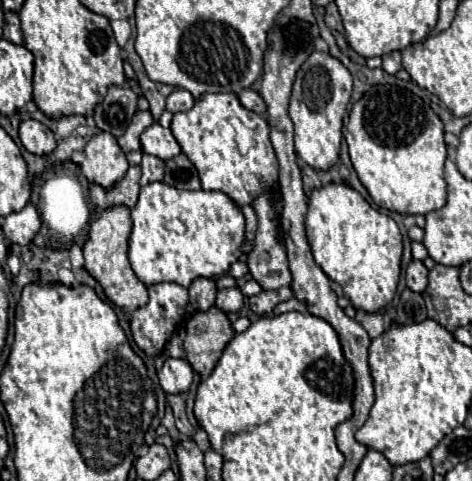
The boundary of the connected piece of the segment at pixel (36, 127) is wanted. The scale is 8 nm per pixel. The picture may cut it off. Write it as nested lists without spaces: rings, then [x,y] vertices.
[[[27,119],[21,123],[19,139],[21,139],[23,147],[37,157],[41,157],[41,155],[49,157],[57,147],[57,141],[55,141],[51,129],[47,129],[45,125],[41,125],[39,121],[33,121],[33,119]]]

